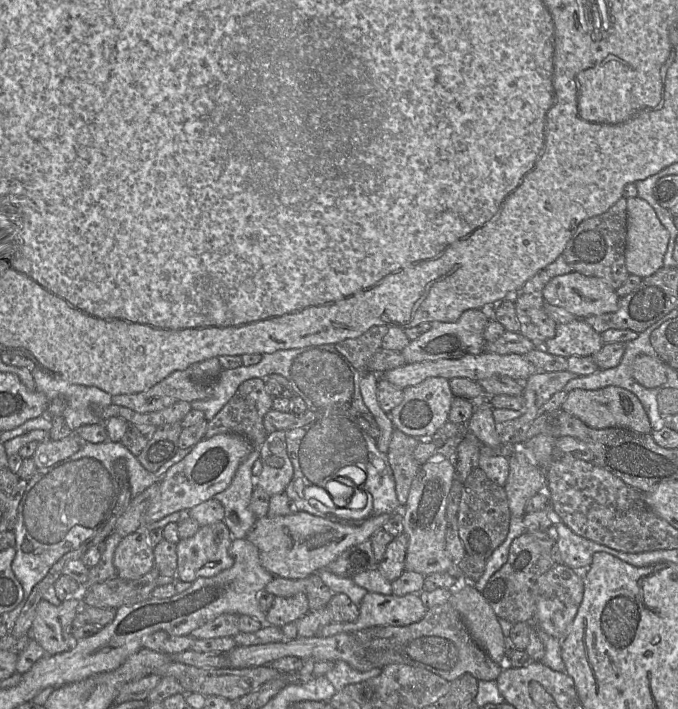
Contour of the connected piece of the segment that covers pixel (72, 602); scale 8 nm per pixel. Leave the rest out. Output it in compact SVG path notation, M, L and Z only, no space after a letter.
M80 596L62 601L58 606L42 599L36 608L29 638L36 640L45 650L46 655L55 655L69 651L77 641L73 634L73 620L81 608L82 601Z

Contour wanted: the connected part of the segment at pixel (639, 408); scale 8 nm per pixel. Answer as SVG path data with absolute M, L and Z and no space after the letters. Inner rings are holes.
M607 386L597 390L574 389L568 392L560 409L595 429L614 427L639 433L651 433L653 431L648 415L639 399L632 392L618 386Z

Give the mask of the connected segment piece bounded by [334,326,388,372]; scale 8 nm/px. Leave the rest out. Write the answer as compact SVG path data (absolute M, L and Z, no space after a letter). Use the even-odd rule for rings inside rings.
M388 326L371 327L359 337L346 339L334 346L356 370L367 372L367 363L381 348L381 342L387 330Z

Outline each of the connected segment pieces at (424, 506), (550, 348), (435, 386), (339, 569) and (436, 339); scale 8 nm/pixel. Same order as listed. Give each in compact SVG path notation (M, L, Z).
M433 456L422 464L412 481L408 500L403 506L403 532L408 537L405 570L423 576L432 573L448 573L459 579L466 577L446 552L446 508L448 495L454 480L456 468L454 460L444 456Z
M584 319L557 324L553 338L545 341L543 349L550 354L568 358L573 355L592 356L599 352L604 342Z
M429 377L421 383L403 389L403 397L390 413L394 427L412 437L432 437L447 421L454 394L449 380L443 377Z
M371 539L351 546L342 552L326 569L339 577L352 578L377 568Z
M469 309L452 322L430 322L430 329L412 340L401 351L406 364L438 359L460 358L467 354L481 354L485 350L484 330L490 319L489 309Z

